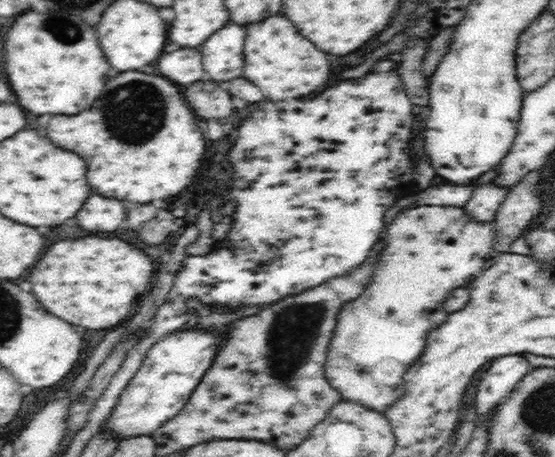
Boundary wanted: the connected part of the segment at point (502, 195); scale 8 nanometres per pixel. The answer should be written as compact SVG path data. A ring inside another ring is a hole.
M494 183L476 187L471 192L470 200L463 207L475 222L490 222L500 208L500 204L506 200L510 189Z

